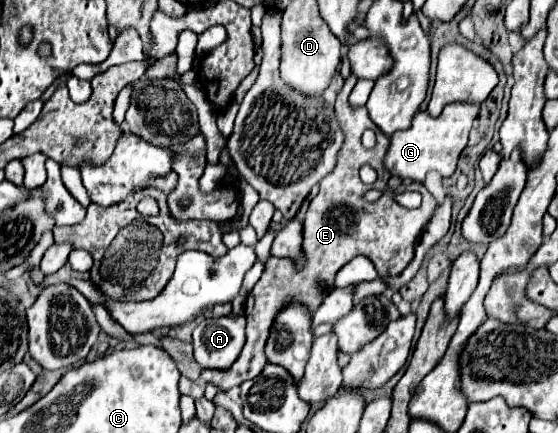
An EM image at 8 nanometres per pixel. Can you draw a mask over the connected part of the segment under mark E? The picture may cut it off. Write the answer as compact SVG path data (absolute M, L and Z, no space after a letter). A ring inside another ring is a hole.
M356 76L344 80L342 90L336 98L336 116L342 124L342 130L346 132L346 144L342 146L342 152L338 156L338 168L326 180L320 184L318 196L310 202L306 218L304 218L304 266L296 266L290 258L270 258L266 262L266 270L250 296L244 304L244 316L246 316L246 344L238 356L238 360L228 370L204 370L200 378L204 382L212 382L220 390L230 390L232 386L240 386L246 380L256 378L262 368L268 364L264 356L264 344L268 340L268 334L272 330L272 324L276 316L292 302L298 302L308 308L310 316L316 312L316 308L322 304L322 300L328 296L330 290L334 290L334 276L336 272L348 264L356 256L366 256L374 262L378 274L382 278L386 276L398 276L408 262L414 258L414 246L416 240L424 228L424 224L430 220L430 214L436 208L434 196L424 188L424 184L410 184L406 190L416 190L422 194L422 206L418 210L402 208L392 200L394 194L384 194L376 202L366 202L364 194L368 190L388 190L388 178L390 172L384 166L384 154L388 150L388 138L380 132L380 128L370 120L366 108L354 108L348 104L348 94L352 92L356 84ZM364 130L376 132L376 146L372 150L362 148L362 134ZM362 164L370 164L378 172L378 180L366 188L366 184L358 176L358 168Z

